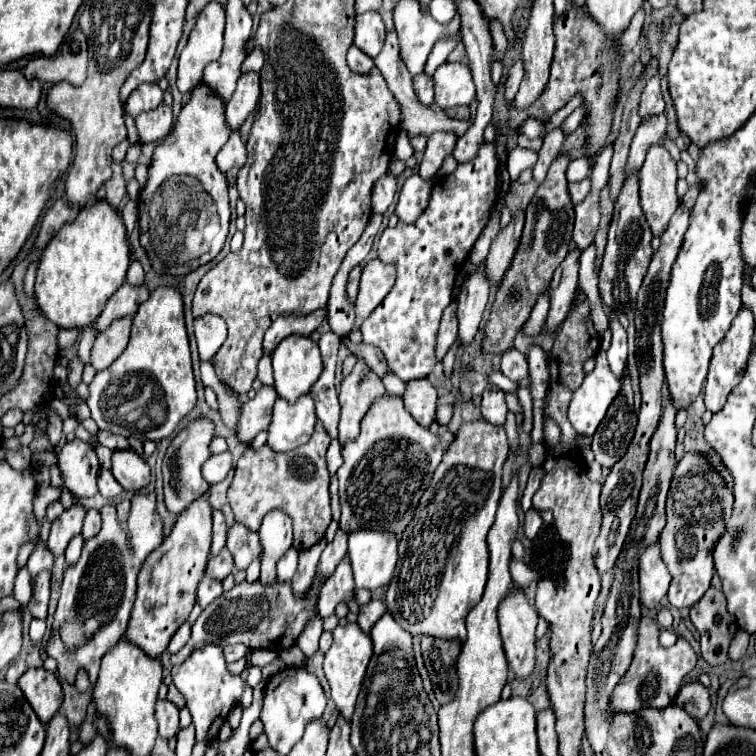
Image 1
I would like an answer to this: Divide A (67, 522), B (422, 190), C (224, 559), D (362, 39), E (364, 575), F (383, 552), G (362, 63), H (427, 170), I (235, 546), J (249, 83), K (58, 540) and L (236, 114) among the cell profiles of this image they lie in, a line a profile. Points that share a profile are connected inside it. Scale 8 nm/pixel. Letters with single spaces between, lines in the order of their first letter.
A K
B
C
D
E F
G
H
I
J L

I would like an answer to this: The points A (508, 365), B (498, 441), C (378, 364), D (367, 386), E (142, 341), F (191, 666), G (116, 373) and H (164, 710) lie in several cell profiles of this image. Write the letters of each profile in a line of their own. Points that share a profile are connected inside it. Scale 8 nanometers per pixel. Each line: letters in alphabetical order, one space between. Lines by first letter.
A
B
C
D
E G
F
H

